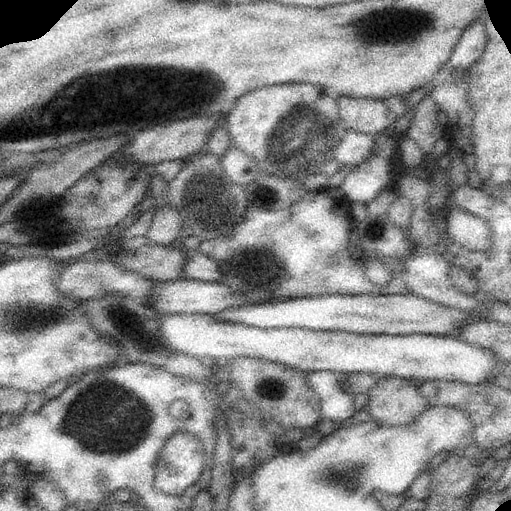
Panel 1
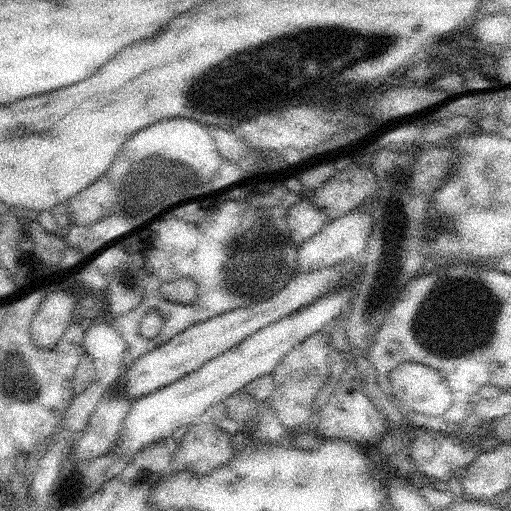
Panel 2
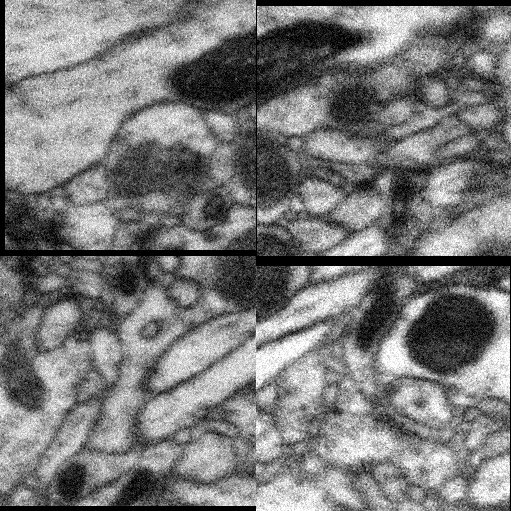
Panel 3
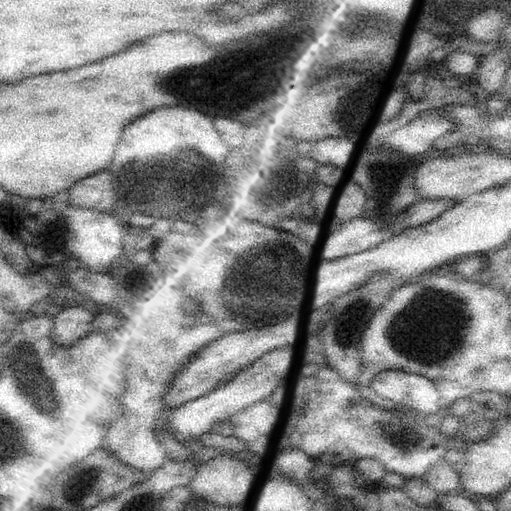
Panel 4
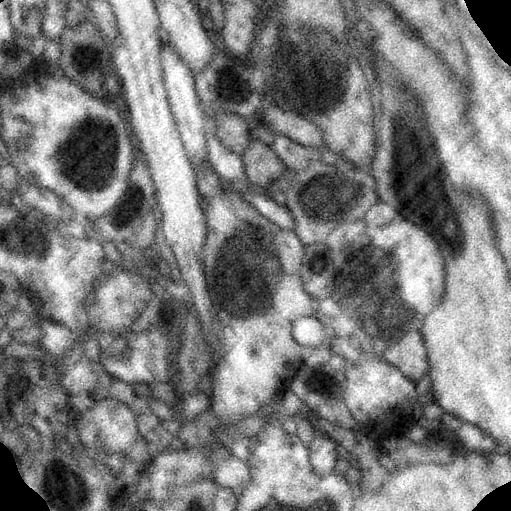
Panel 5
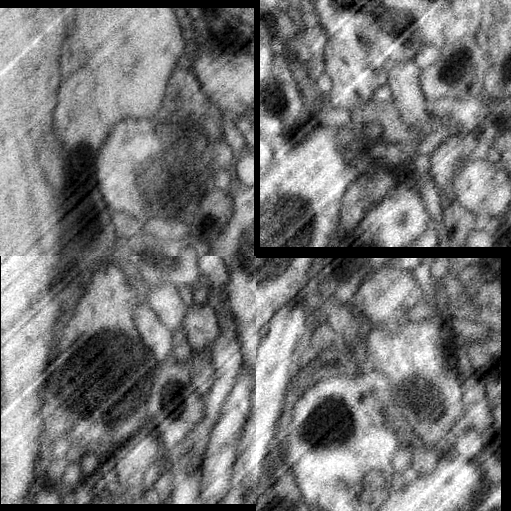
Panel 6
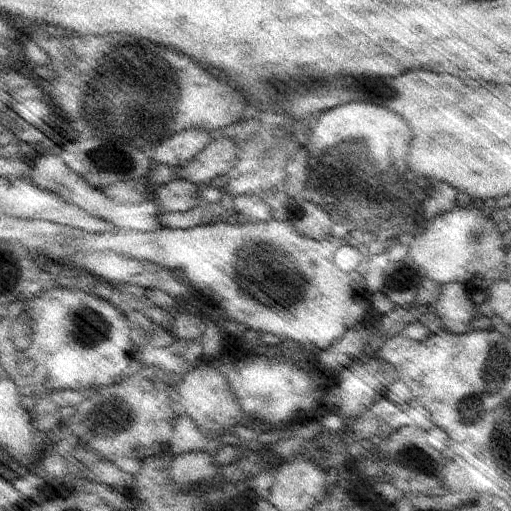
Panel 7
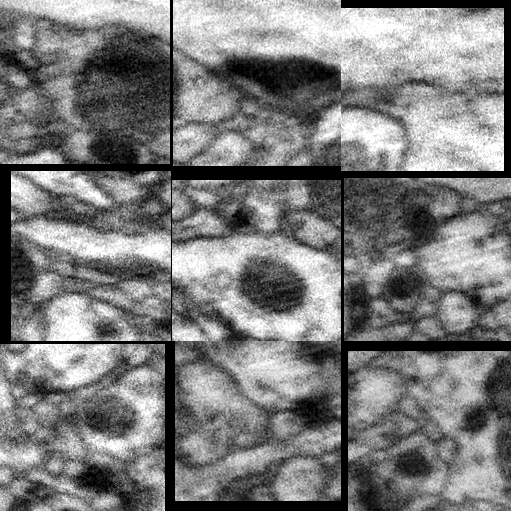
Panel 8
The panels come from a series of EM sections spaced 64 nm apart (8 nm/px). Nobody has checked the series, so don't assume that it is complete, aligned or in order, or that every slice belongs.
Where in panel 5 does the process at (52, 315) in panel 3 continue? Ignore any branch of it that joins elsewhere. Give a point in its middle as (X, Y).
(324, 454)

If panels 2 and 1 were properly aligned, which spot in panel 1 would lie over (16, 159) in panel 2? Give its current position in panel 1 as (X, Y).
(412, 41)

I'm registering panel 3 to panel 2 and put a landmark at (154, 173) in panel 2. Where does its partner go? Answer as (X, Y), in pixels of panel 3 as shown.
(154, 157)

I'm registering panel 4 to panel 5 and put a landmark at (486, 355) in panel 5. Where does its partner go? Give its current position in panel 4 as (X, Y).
(41, 131)

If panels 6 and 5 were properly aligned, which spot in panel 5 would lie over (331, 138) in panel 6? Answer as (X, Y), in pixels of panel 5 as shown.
(257, 385)

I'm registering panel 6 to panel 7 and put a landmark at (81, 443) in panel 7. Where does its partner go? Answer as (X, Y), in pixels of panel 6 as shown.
(444, 419)

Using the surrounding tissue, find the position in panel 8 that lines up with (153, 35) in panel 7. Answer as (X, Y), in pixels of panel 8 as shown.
(152, 28)

